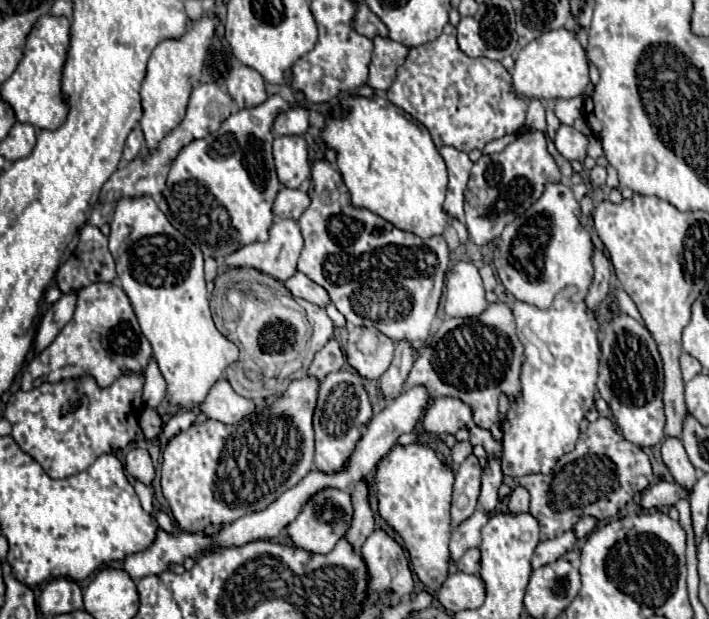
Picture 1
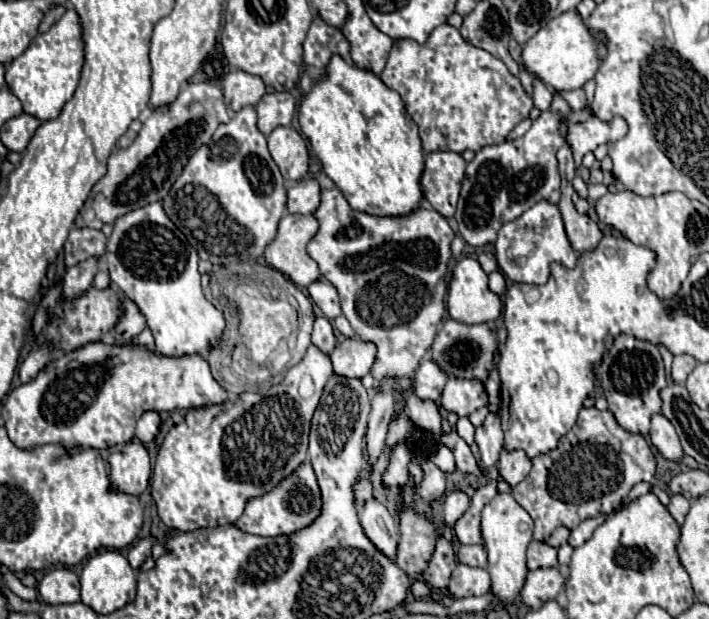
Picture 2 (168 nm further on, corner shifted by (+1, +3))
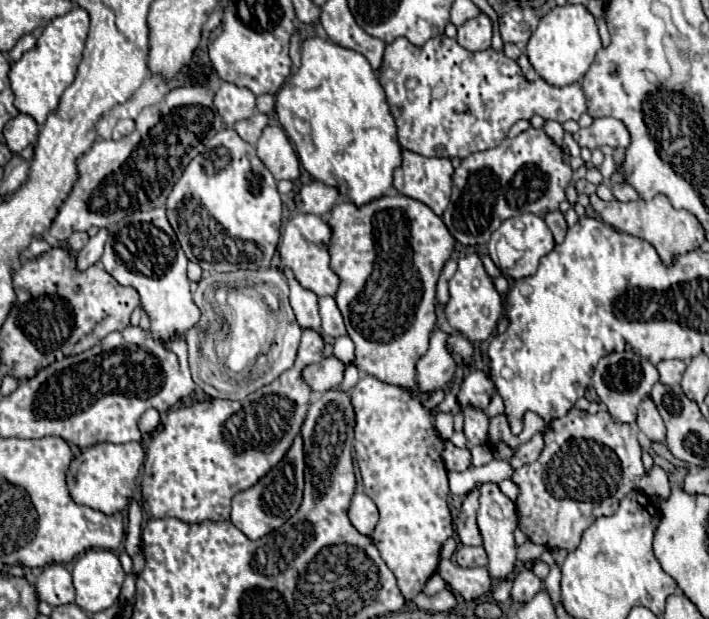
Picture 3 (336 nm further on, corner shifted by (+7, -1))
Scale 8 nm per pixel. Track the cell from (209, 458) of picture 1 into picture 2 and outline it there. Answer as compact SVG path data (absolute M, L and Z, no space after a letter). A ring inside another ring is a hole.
M311 344L305 358L287 372L285 380L277 386L271 386L265 394L243 392L229 406L205 406L189 410L185 420L167 432L153 468L151 496L165 526L189 532L205 526L231 524L243 514L247 498L257 498L259 494L273 490L287 474L291 474L291 470L295 470L295 466L299 466L299 462L307 460L311 416L319 404L329 376L333 376L329 356Z

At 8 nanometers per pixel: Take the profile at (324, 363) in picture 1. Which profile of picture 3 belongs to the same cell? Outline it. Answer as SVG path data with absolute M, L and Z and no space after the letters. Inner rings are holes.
M283 268L283 272L285 272L289 286L291 286L291 306L297 316L299 326L321 332L321 318L317 312L317 296L311 290L301 288L299 282L293 278L293 274L287 268Z

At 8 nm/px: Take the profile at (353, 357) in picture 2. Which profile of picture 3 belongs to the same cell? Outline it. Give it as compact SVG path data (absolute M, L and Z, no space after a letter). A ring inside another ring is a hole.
M327 356L319 364L311 364L303 370L305 382L315 392L325 392L329 388L337 388L341 384L343 374L345 374L345 364L335 356Z

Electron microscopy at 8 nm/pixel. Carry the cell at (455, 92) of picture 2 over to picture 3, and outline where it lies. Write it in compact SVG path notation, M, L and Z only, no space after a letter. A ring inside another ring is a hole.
M445 34L433 36L421 48L411 46L407 38L393 40L385 46L383 64L375 74L385 90L387 104L399 130L401 146L421 156L467 158L475 152L499 146L507 136L509 128L521 118L531 118L533 114L539 114L543 118L551 118L563 124L565 120L579 120L579 116L587 112L585 96L579 82L563 88L549 86L541 78L537 78L535 82L527 82L521 74L519 64L507 58L503 52L495 52L493 48L483 52L469 52L459 46L455 38L449 38Z

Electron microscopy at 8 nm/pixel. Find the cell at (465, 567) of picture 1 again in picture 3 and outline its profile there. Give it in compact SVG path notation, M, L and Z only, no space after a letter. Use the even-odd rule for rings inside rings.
M461 546L455 552L455 560L463 568L475 568L475 566L487 566L487 554L483 546Z

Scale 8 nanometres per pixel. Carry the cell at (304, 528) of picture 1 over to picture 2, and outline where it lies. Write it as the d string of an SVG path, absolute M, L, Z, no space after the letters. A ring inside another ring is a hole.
M305 460L301 466L295 468L293 474L283 478L279 486L265 492L259 498L251 498L245 506L243 516L235 522L243 532L257 534L257 536L281 536L291 534L295 530L301 530L307 526L307 522L313 522L319 516L321 510L321 498L319 498L319 486L315 472L311 468L311 462Z

